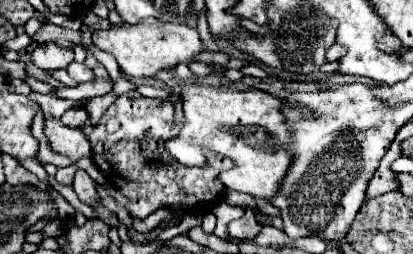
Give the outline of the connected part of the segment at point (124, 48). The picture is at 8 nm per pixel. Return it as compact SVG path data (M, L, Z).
M146 20L138 26L130 26L130 24L124 24L124 26L110 26L108 30L98 30L94 32L92 36L92 42L96 48L104 50L104 52L110 52L118 64L120 64L120 70L128 76L134 76L134 78L142 78L142 76L154 76L156 72L160 70L172 70L178 66L178 62L182 64L190 64L192 60L196 60L196 56L200 52L204 52L204 42L198 34L196 28L192 26L184 26L184 24L178 24L178 22L160 22L160 20Z

